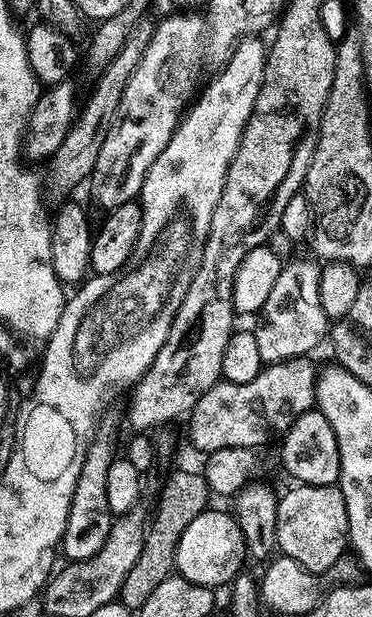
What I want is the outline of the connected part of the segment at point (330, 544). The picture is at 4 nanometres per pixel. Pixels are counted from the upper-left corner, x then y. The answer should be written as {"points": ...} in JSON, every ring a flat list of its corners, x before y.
{"points":[[295,485,292,491,287,491,278,496,276,541,278,550,284,556,292,558,305,570,312,573,330,572,331,566,344,558,349,547,347,537,347,506,345,497,338,486,312,487,310,485]]}

